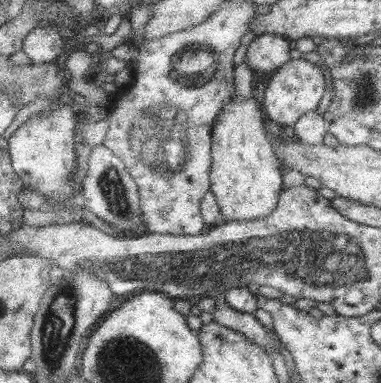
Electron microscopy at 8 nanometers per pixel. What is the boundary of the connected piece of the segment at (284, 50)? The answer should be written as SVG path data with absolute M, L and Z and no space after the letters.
M265 34L255 37L246 52L247 65L257 75L273 73L292 60L289 55L292 48L293 41L283 36Z

